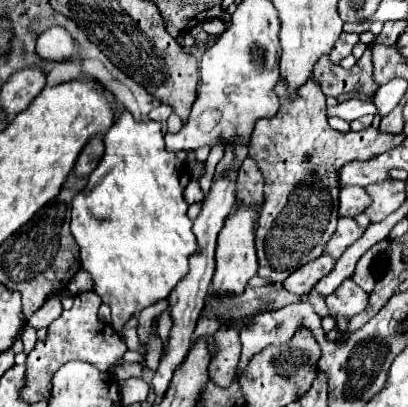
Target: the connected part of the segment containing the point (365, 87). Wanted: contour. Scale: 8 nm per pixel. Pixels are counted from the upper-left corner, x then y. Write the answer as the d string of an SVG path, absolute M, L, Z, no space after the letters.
M370 49L356 61L352 69L342 69L330 61L330 55L322 55L312 71L312 77L320 83L324 95L338 97L342 93L364 93L372 95L378 83L372 77L372 53Z

